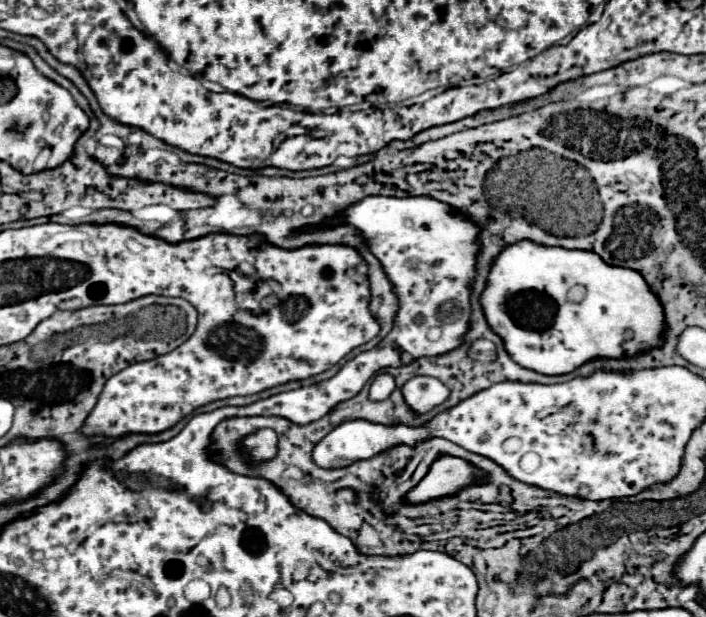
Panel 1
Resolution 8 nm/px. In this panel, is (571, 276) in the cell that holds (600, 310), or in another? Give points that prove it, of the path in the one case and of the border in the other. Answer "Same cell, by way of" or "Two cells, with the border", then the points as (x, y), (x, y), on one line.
Same cell, by way of (597, 310), (593, 284)

